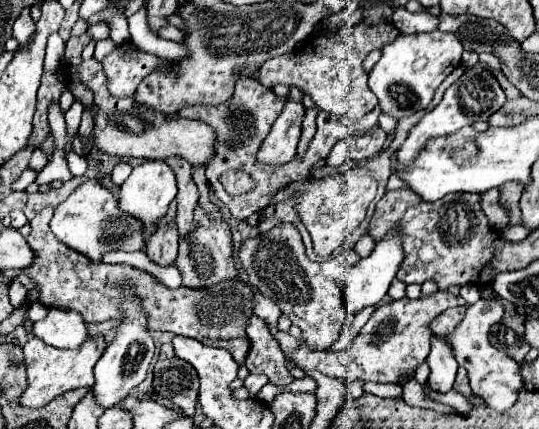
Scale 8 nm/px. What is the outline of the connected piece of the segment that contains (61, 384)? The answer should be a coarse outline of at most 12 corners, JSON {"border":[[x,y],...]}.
{"border":[[90,336],[76,350],[30,338],[24,350],[26,408],[94,386],[106,344]]}

